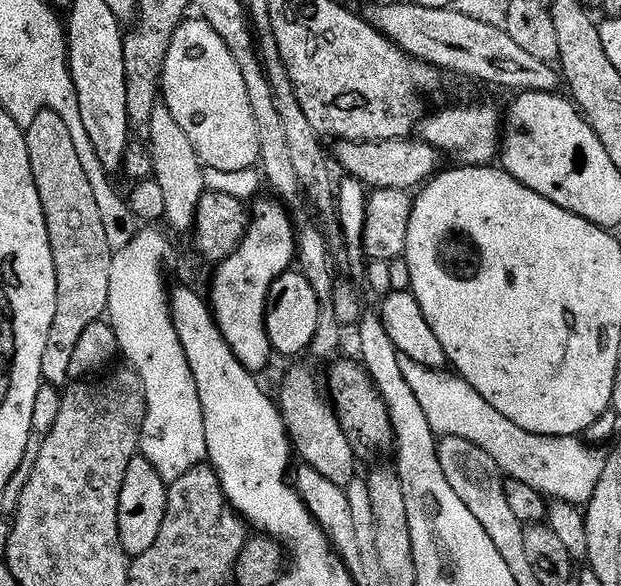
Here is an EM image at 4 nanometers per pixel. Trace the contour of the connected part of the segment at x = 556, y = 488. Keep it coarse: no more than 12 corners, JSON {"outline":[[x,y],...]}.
{"outline":[[401,358],[435,436],[465,437],[508,480],[585,505],[605,459],[529,433],[473,385]]}

